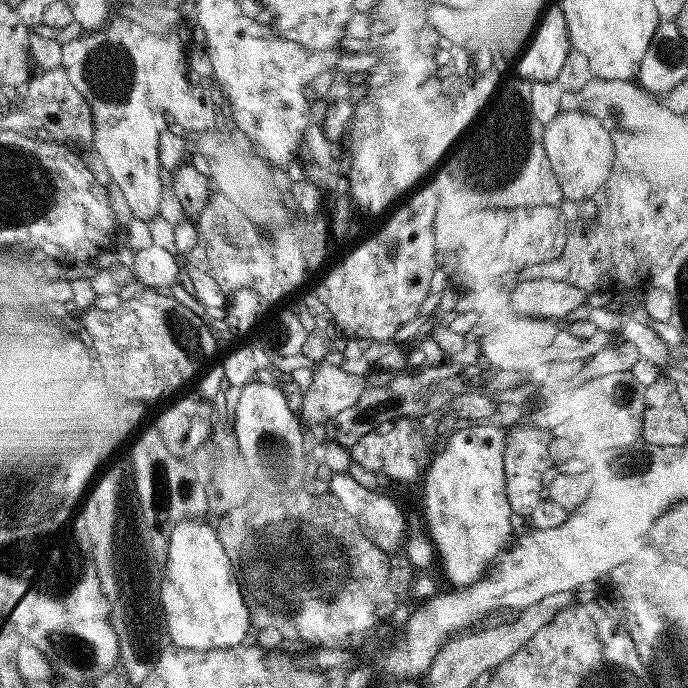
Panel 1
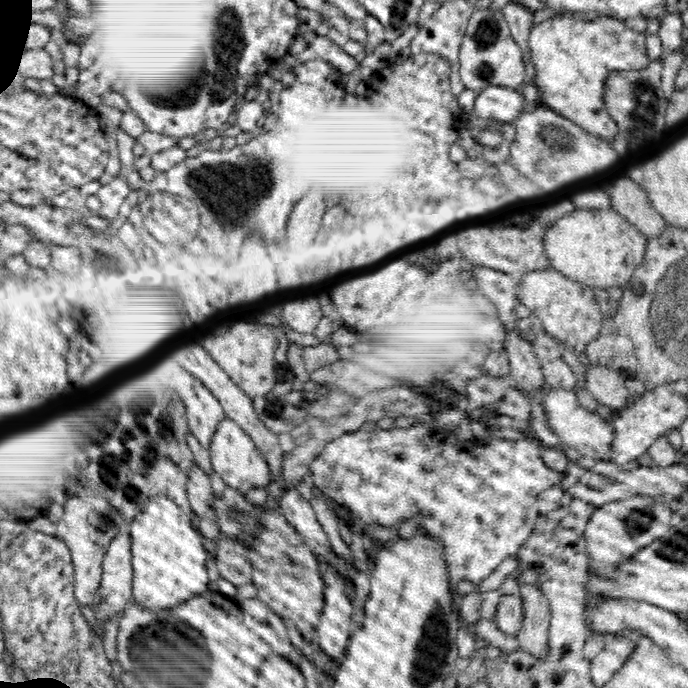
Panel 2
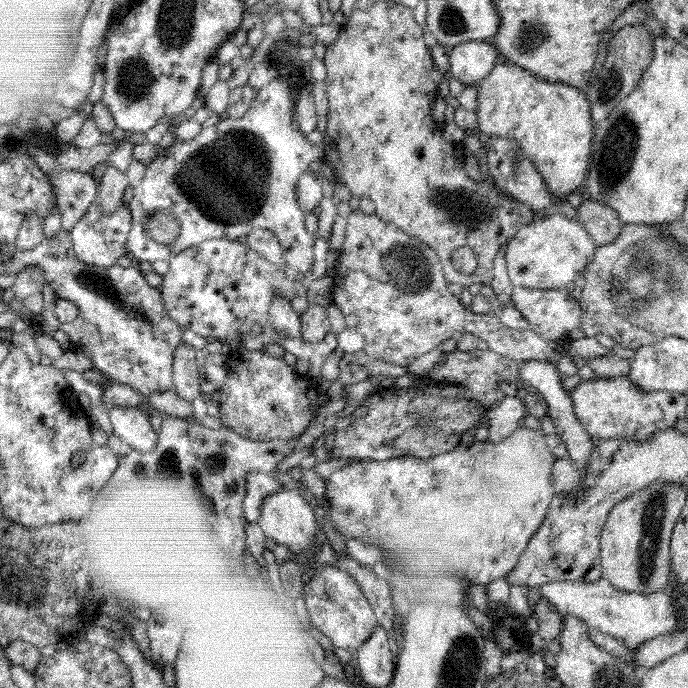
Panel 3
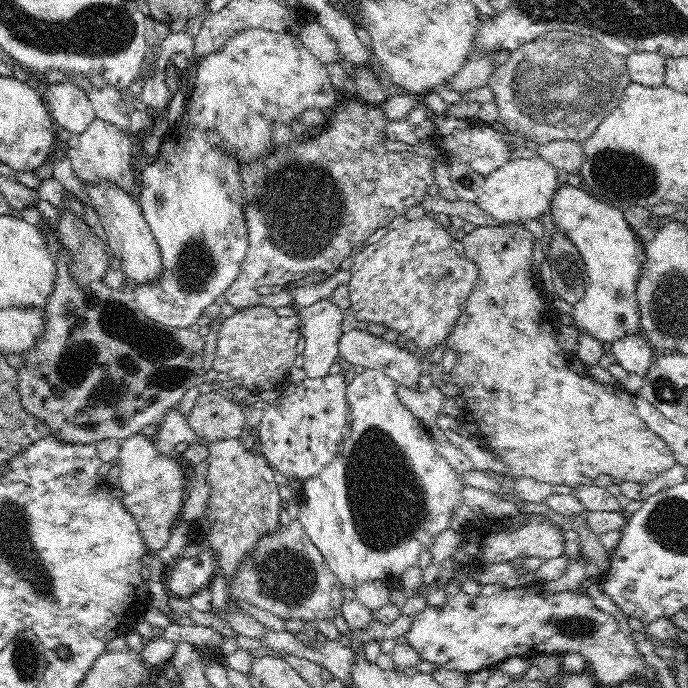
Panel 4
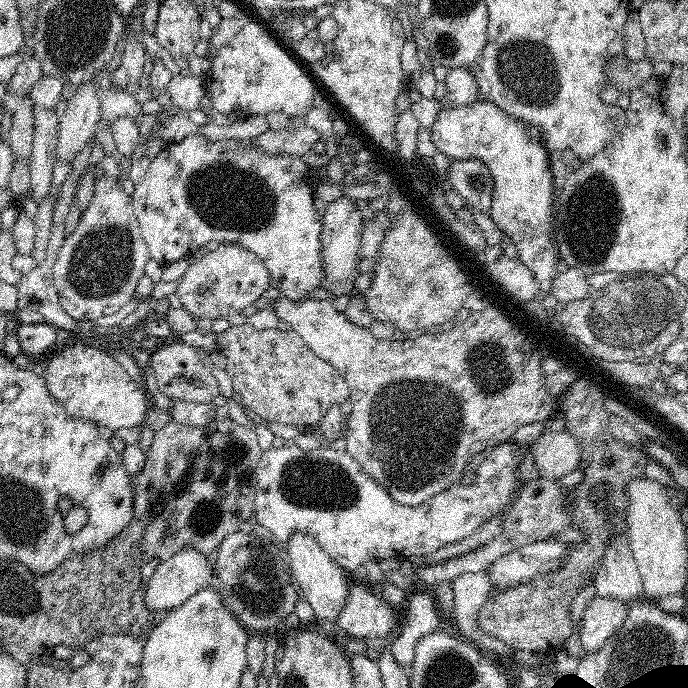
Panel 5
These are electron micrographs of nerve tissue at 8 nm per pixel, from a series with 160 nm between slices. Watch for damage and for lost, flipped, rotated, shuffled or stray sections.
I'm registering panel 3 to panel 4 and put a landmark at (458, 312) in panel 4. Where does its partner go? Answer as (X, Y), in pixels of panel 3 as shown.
(395, 236)

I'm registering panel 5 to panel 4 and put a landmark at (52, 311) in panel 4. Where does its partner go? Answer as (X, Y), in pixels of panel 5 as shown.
(196, 571)

